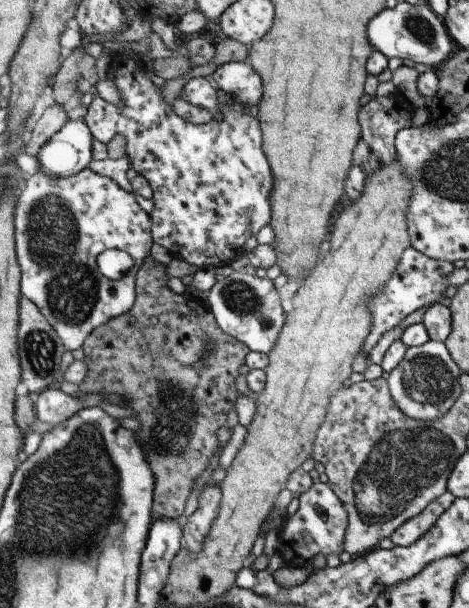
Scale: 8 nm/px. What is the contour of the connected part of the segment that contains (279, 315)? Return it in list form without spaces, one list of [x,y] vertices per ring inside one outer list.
[[[243,270],[216,281],[208,291],[206,305],[216,321],[216,326],[235,341],[246,345],[252,352],[268,353],[285,321],[285,310],[272,281],[267,278],[258,279]]]

